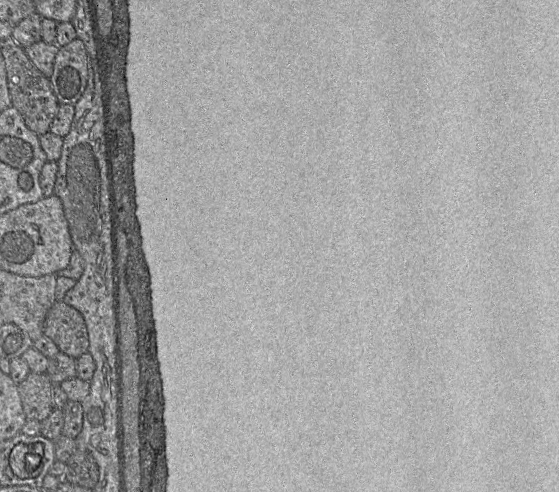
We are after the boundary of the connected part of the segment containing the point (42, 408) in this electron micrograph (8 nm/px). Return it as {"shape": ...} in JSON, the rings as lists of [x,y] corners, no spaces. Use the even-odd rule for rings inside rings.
{"shape":[[[34,372],[18,384],[22,408],[28,420],[42,422],[55,409],[54,385],[46,373]]]}

